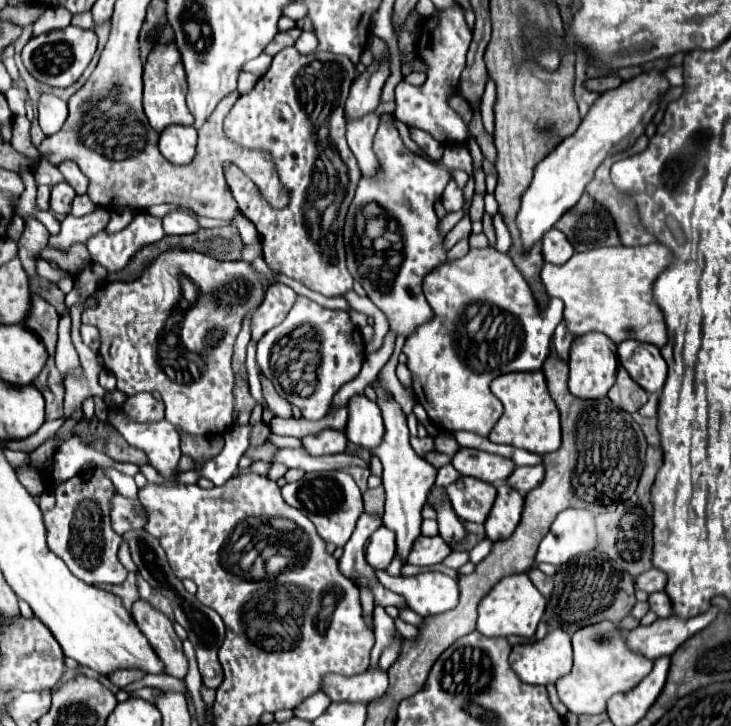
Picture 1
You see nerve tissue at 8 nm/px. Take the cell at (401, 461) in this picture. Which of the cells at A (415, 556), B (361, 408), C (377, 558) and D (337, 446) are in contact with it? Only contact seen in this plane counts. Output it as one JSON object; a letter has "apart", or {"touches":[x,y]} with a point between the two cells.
{"A":{"touches":[410,548]},"B":{"touches":[383,426]},"C":{"touches":[394,533]},"D":"apart"}

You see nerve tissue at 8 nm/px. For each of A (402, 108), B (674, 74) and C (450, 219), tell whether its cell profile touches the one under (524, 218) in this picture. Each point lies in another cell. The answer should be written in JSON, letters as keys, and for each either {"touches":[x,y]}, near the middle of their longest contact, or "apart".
{"A":"apart","B":{"touches":[666,79]},"C":"apart"}

